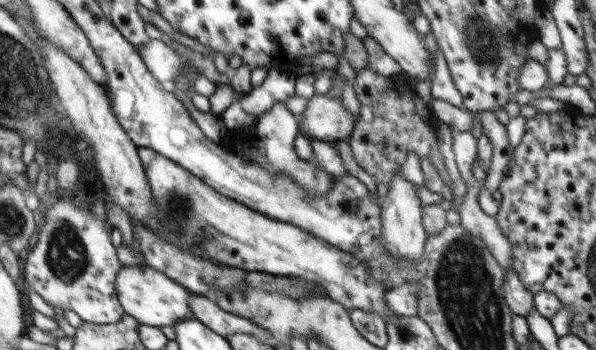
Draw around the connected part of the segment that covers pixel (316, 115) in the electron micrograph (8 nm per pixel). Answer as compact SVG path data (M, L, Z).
M317 94L306 99L305 110L299 121L300 126L302 126L302 132L304 132L306 136L312 136L312 138L329 144L333 144L335 141L339 140L347 141L354 131L356 122L357 118L354 118L354 116L344 107L340 98L331 99L325 97L325 95Z

